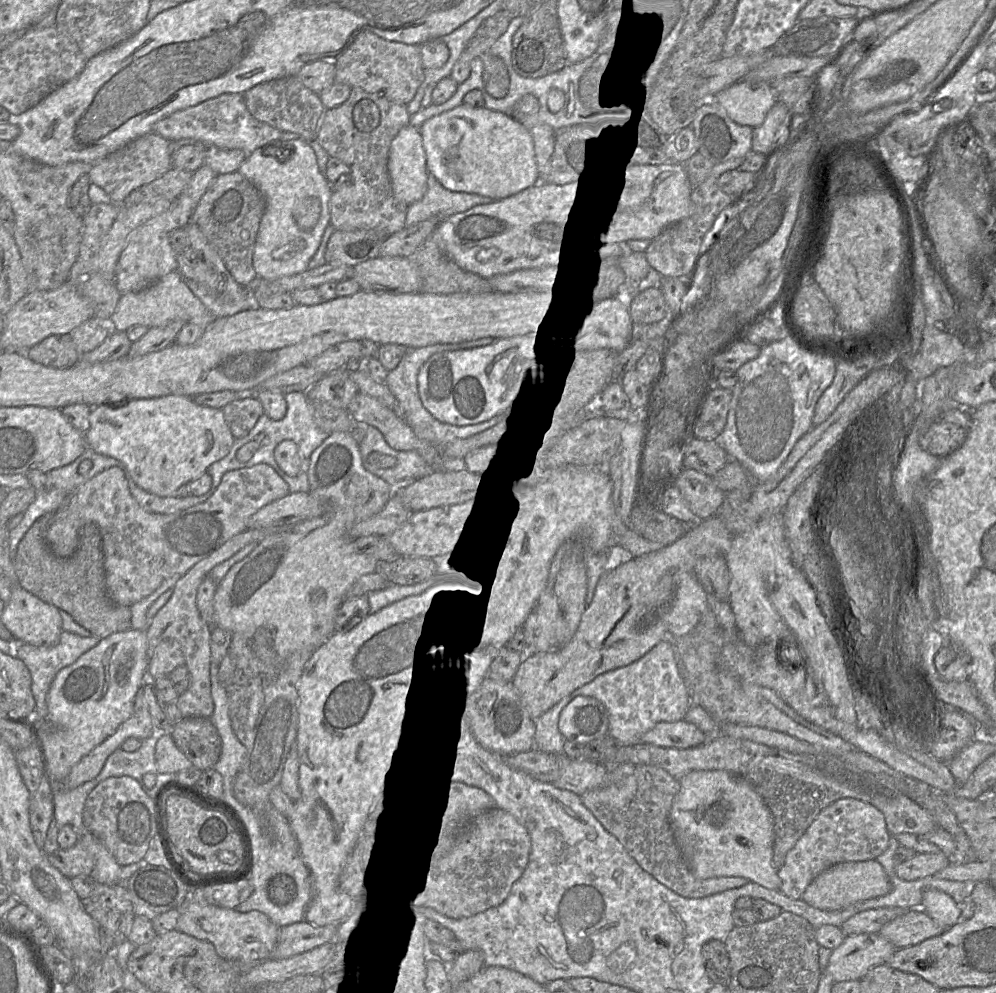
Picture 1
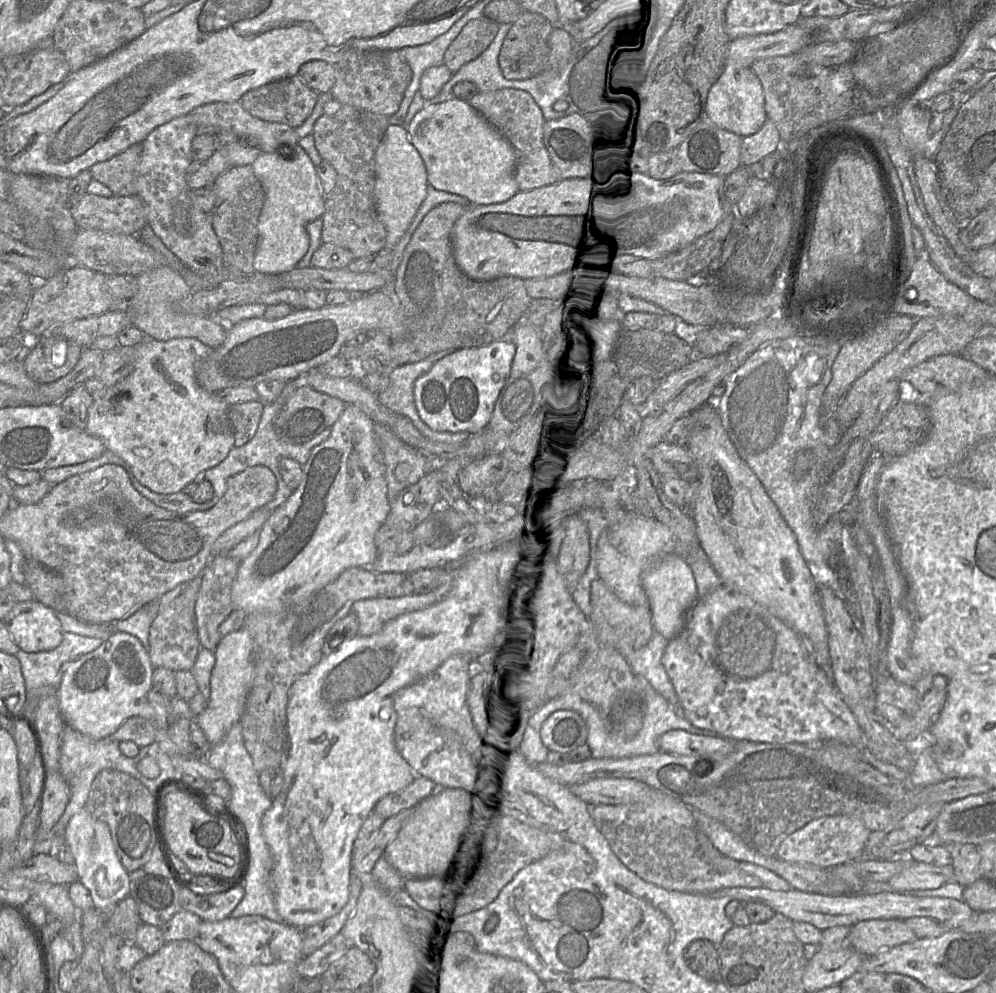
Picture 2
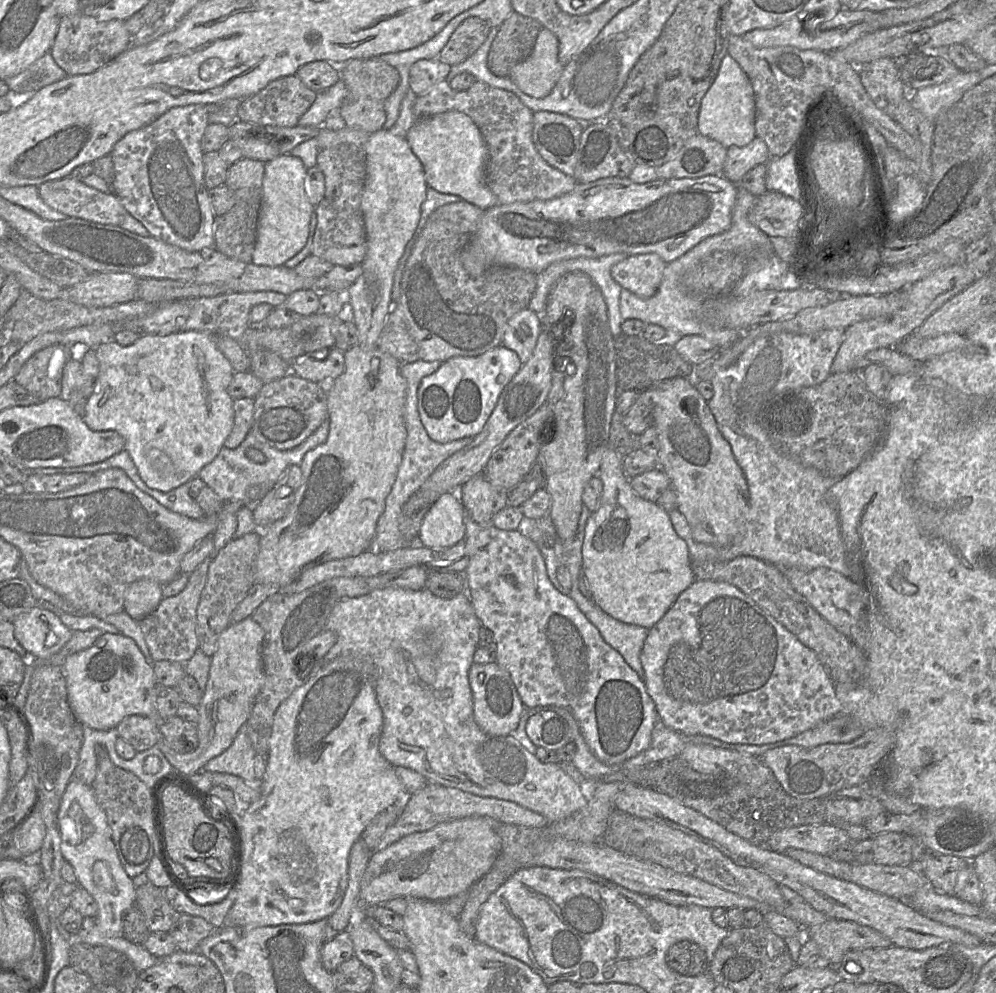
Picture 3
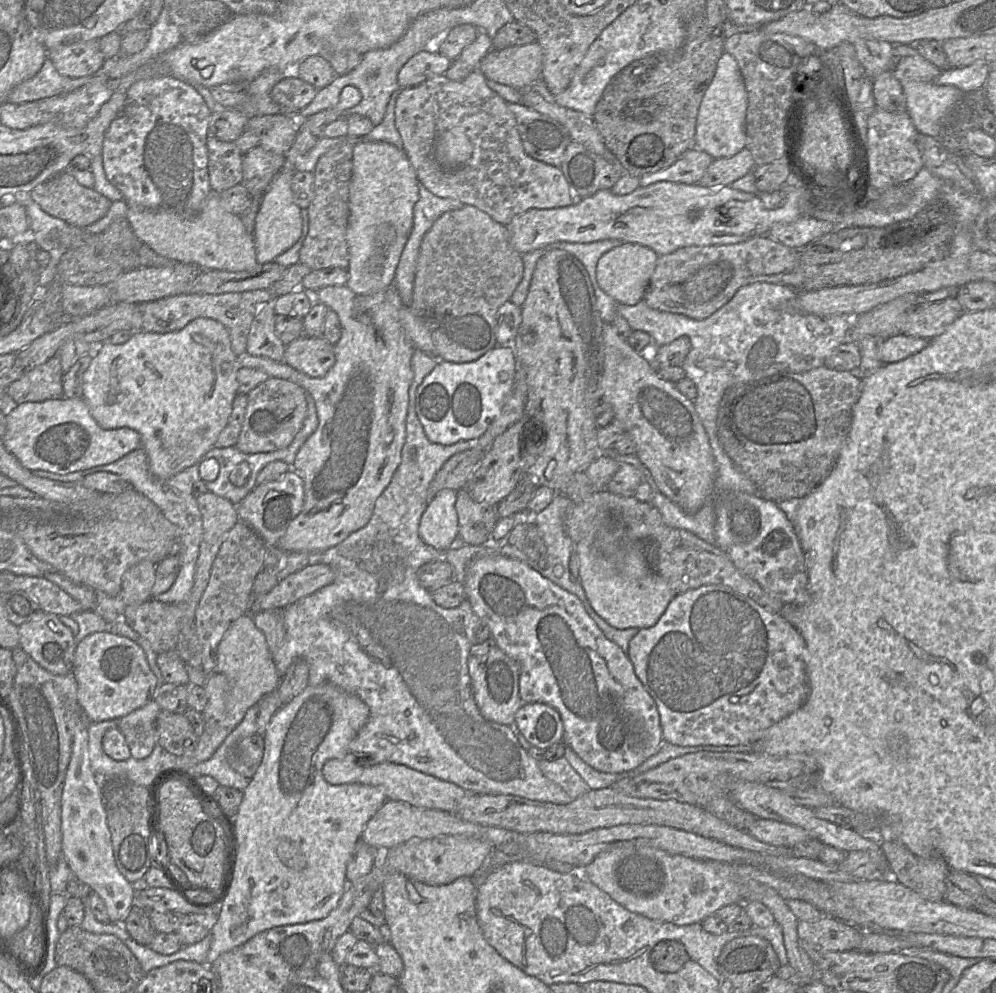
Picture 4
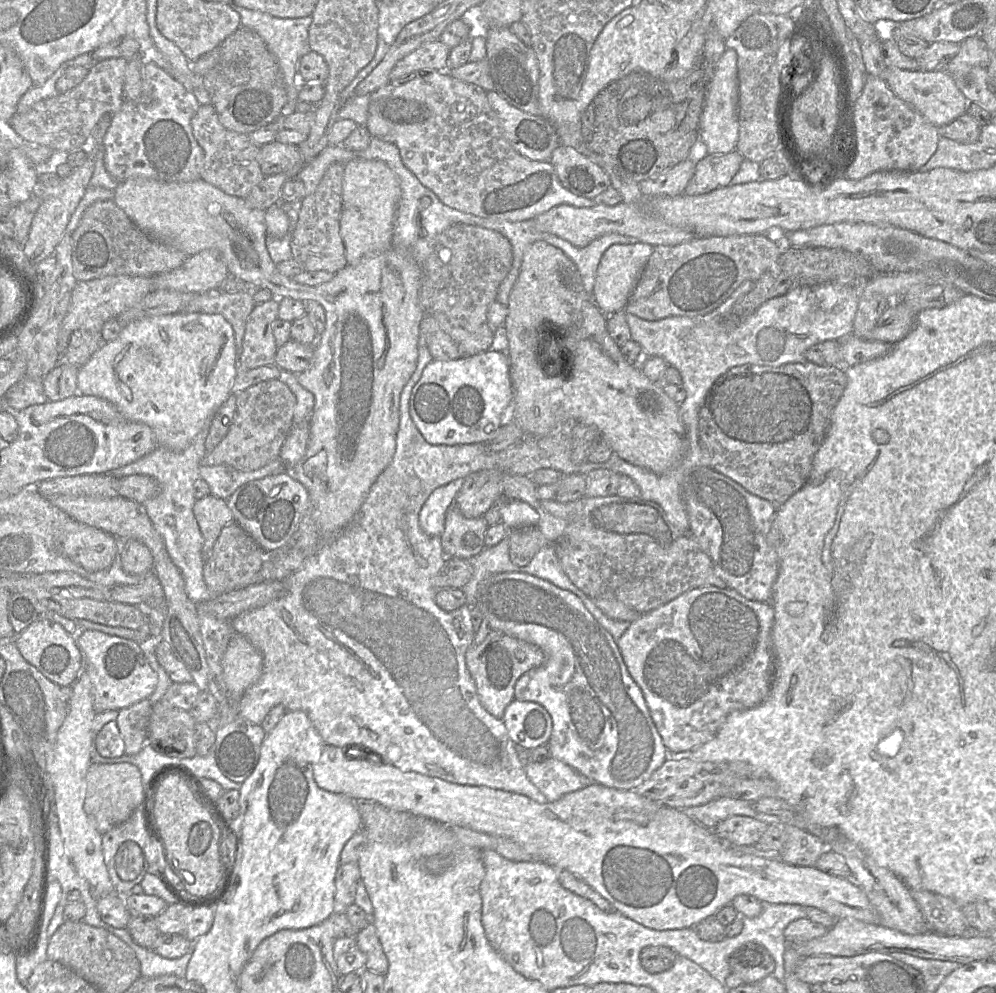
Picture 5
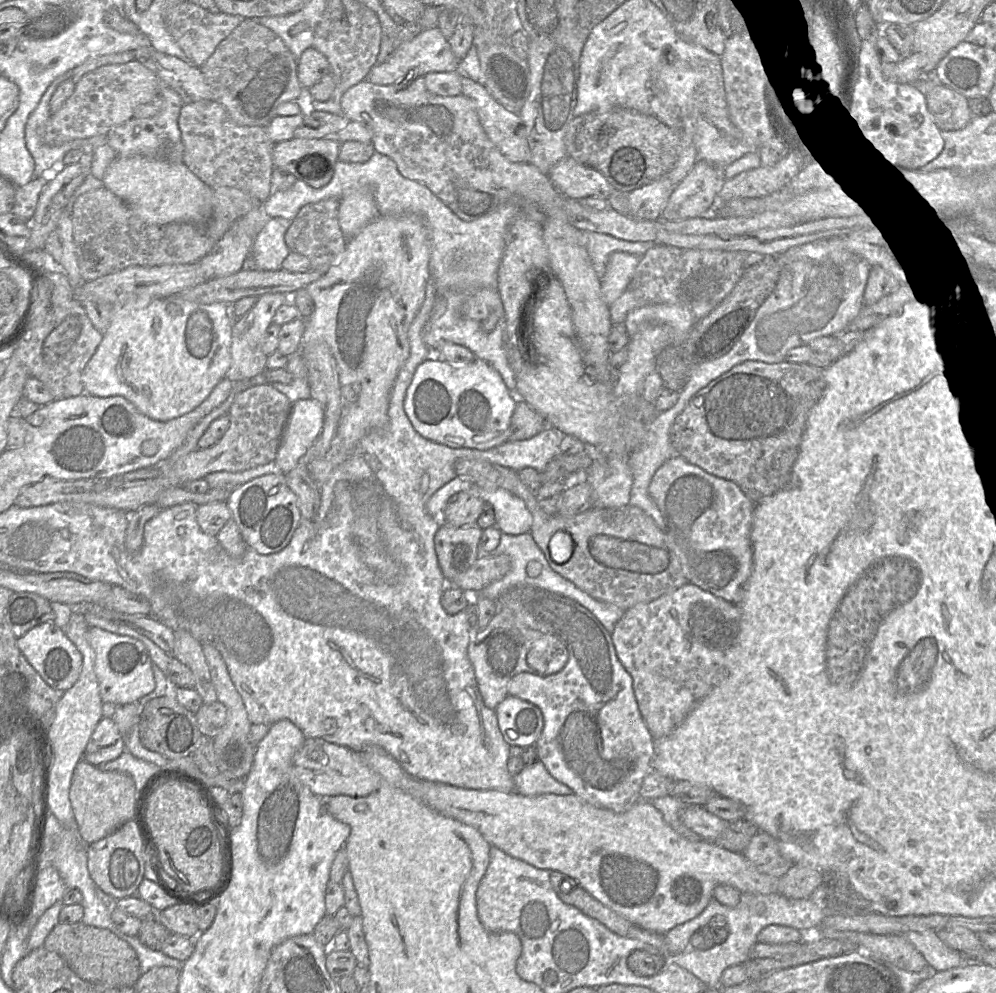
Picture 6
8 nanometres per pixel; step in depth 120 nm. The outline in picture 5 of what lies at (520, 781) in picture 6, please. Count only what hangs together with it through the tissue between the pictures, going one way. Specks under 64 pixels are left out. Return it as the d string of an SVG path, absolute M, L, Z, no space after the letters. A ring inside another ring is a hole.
M554 758L545 762L532 762L525 769L528 779L542 792L548 802L556 801L585 787L584 779L578 772Z

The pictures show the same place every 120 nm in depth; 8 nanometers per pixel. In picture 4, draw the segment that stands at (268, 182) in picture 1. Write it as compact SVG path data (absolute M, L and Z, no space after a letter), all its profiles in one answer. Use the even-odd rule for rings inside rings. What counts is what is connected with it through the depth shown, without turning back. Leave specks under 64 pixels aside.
M286 157L285 165L280 171L274 176L272 181L269 183L269 187L265 192L260 209L256 216L254 240L256 247L256 259L259 264L265 264L273 262L275 258L291 248L302 235L302 214L301 208L294 202L293 193L291 190L291 182L295 171L293 168L286 168Z

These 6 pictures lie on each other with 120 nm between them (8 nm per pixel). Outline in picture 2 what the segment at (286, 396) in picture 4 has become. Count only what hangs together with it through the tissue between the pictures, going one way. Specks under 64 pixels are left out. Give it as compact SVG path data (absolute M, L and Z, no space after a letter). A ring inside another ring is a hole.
M299 384L277 414L274 430L277 436L287 443L304 443L325 428L332 427L345 407L346 403L339 398L319 392L306 384Z

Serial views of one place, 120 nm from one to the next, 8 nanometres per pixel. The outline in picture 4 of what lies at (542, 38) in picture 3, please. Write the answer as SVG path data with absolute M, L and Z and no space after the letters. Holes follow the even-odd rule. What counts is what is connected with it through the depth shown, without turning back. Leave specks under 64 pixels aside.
M537 41L523 46L491 49L479 69L488 80L524 90L542 80L542 48Z

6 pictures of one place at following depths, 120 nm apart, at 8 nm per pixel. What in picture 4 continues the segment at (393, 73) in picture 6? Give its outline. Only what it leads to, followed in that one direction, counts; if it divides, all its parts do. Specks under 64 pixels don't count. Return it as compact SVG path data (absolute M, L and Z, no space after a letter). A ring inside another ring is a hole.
M423 50L411 57L398 74L400 88L409 88L437 76L444 75L452 60L436 51Z

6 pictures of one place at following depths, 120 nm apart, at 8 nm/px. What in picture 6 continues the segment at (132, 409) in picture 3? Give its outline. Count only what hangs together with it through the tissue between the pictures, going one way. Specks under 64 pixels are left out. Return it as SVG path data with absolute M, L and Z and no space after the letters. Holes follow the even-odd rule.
M178 295L154 298L142 308L113 306L108 328L81 374L86 394L122 396L148 418L166 422L199 406L225 378L231 365L232 320L230 304L200 304Z

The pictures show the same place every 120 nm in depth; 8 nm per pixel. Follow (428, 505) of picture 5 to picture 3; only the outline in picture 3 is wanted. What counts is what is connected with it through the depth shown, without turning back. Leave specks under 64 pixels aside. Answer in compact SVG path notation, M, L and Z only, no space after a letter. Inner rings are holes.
M446 493L431 505L418 534L423 547L446 549L464 541L465 509L456 493Z

